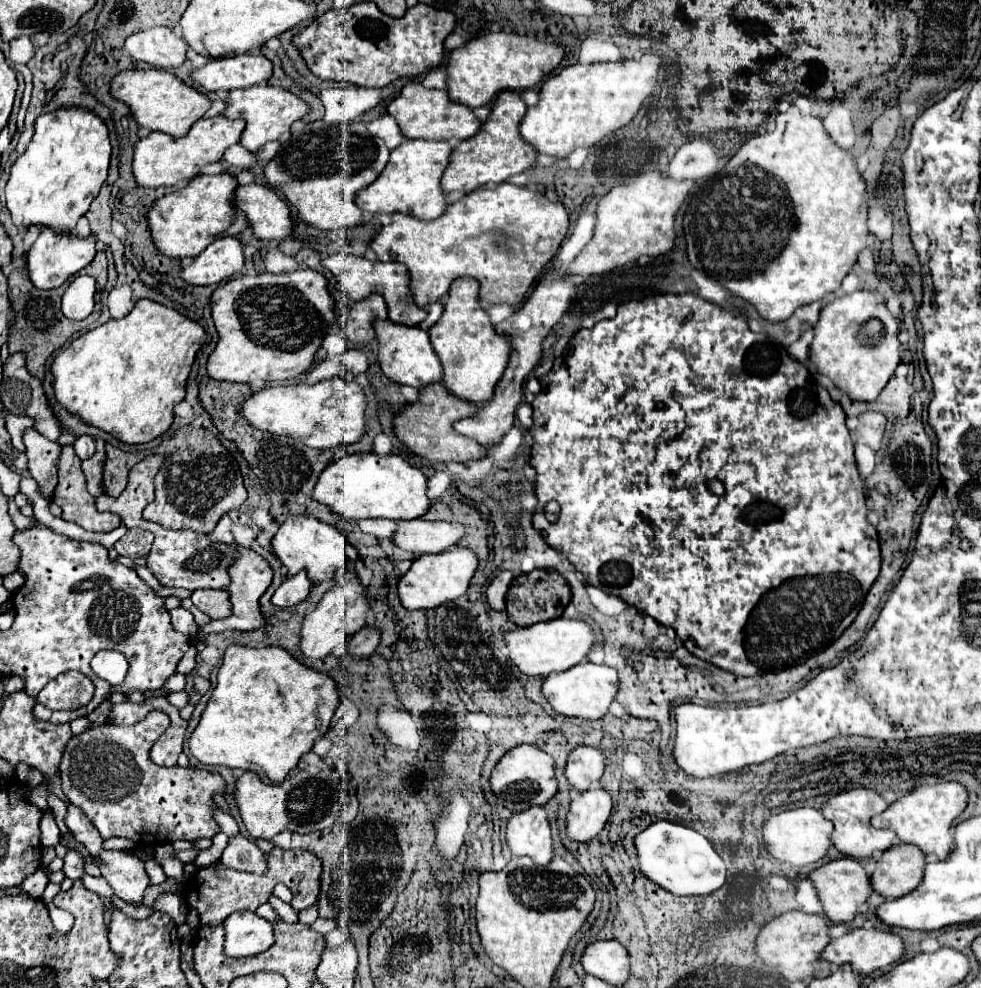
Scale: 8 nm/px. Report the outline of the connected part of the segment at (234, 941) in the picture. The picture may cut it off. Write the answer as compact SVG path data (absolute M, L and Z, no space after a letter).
M232 912L224 920L224 952L230 958L250 958L268 950L274 942L272 926L254 912Z

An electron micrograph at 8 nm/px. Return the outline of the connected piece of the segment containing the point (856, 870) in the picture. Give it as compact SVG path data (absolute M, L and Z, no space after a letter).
M840 858L840 860L832 860L828 864L822 864L822 866L818 866L818 868L808 872L808 880L812 882L812 886L818 892L818 898L822 902L824 914L834 924L840 924L840 922L848 924L848 922L852 922L854 914L858 912L858 908L866 902L868 894L872 892L868 874L864 872L862 864L858 860L854 860L854 858Z

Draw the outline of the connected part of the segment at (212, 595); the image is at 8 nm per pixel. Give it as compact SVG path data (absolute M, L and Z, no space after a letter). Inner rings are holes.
M194 590L192 602L210 618L226 618L230 614L230 600L226 590Z

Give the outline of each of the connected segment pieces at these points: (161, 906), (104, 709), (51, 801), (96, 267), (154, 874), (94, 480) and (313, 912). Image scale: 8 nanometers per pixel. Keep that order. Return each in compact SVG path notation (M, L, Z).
M162 892L162 894L158 894L158 898L156 898L156 902L154 902L152 908L170 914L178 926L185 922L186 912L188 912L182 896L174 894L174 892Z
M102 702L96 710L92 710L90 714L86 714L86 718L88 718L92 724L104 724L110 708L112 708L112 702Z
M48 794L48 808L52 808L54 814L56 814L56 824L58 824L58 828L60 828L61 835L66 834L66 832L68 832L68 828L66 828L66 824L64 824L66 804L64 804L56 794Z
M100 250L94 260L82 268L78 274L86 274L86 276L92 276L92 278L102 278L102 290L104 290L104 284L106 284L106 254L104 250Z
M148 860L146 862L146 872L150 876L150 884L159 885L162 882L166 882L166 874L162 870L162 866L156 862L156 860Z
M102 439L95 440L96 452L92 458L81 463L81 468L86 477L87 490L92 496L98 497L103 493L103 462L106 456L105 443Z
M318 902L298 912L299 921L306 925L312 925L319 917Z

